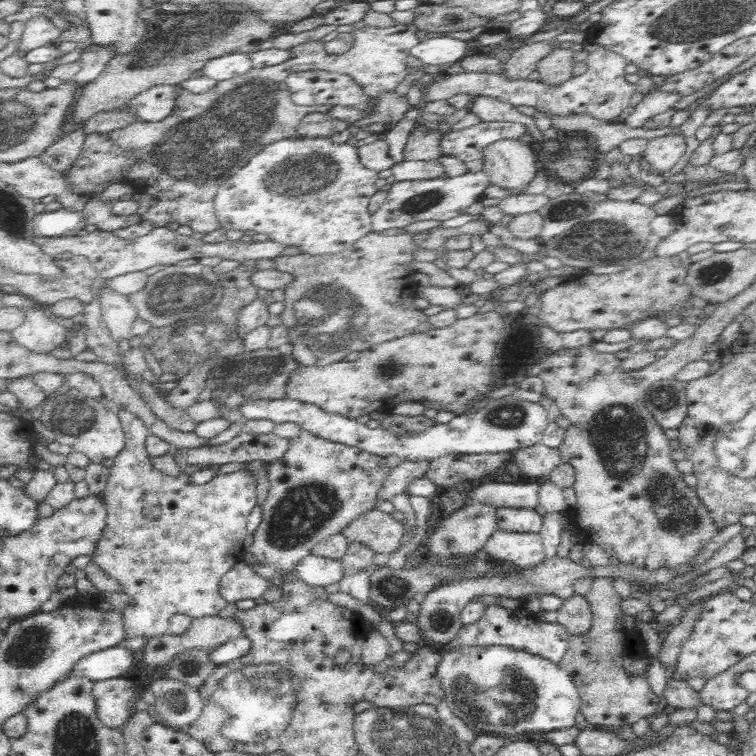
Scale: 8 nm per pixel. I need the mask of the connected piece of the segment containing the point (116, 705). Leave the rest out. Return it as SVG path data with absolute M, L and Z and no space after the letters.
M125 677L96 682L93 696L100 722L108 728L120 729L133 713L133 702L142 688Z

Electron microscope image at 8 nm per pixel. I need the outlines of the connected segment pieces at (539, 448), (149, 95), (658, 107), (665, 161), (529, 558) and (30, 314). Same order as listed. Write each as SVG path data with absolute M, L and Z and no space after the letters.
M541 443L516 450L514 462L526 476L532 478L546 476L563 463L559 449L546 447Z
M160 85L145 90L136 98L128 100L123 106L129 106L130 112L136 114L137 120L144 122L160 122L168 118L174 110L176 90L180 85Z
M652 91L631 109L626 118L626 124L630 128L638 128L644 126L646 120L654 118L654 115L662 114L666 110L672 108L676 102L680 100L679 94L675 92Z
M667 134L648 141L642 158L660 173L672 169L684 155L687 144L682 134Z
M497 528L486 540L484 552L504 566L530 568L544 562L546 553L541 536L532 532L504 532Z
M24 307L24 322L18 328L11 330L11 338L18 345L36 353L50 353L57 346L64 346L71 336L71 331L46 316L46 311Z

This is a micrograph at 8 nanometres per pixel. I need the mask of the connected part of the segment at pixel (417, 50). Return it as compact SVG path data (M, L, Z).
M434 37L420 41L411 48L410 54L422 60L424 66L439 66L444 69L458 62L466 51L466 41L453 37Z

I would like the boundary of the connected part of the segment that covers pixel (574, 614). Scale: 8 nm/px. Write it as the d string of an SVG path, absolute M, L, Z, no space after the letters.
M574 594L563 599L556 615L558 615L558 624L562 624L571 636L584 636L593 626L590 605L582 595Z

